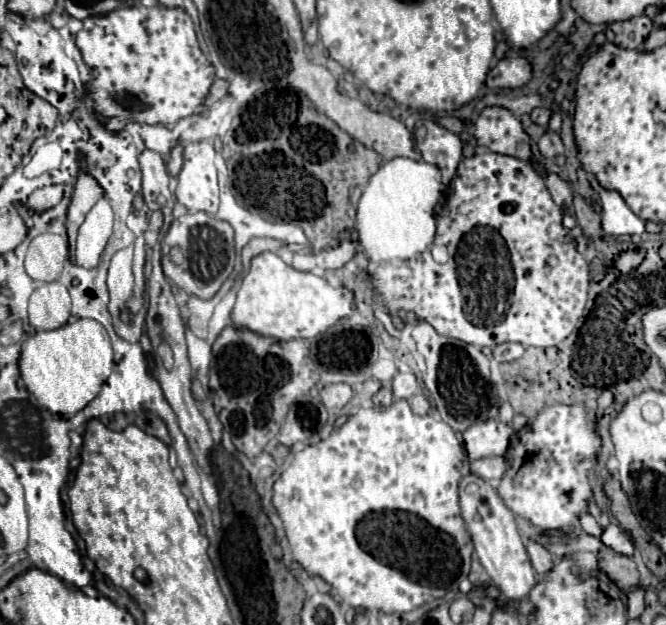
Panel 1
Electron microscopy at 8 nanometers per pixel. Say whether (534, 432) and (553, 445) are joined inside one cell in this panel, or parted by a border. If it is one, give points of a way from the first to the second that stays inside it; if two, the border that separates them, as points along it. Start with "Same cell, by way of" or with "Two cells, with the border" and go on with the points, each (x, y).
Same cell, by way of (545, 437)

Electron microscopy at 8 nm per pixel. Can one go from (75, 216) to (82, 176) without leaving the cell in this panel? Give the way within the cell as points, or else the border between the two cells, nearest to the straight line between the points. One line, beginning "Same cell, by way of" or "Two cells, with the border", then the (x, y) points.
Same cell, by way of (83, 196)

